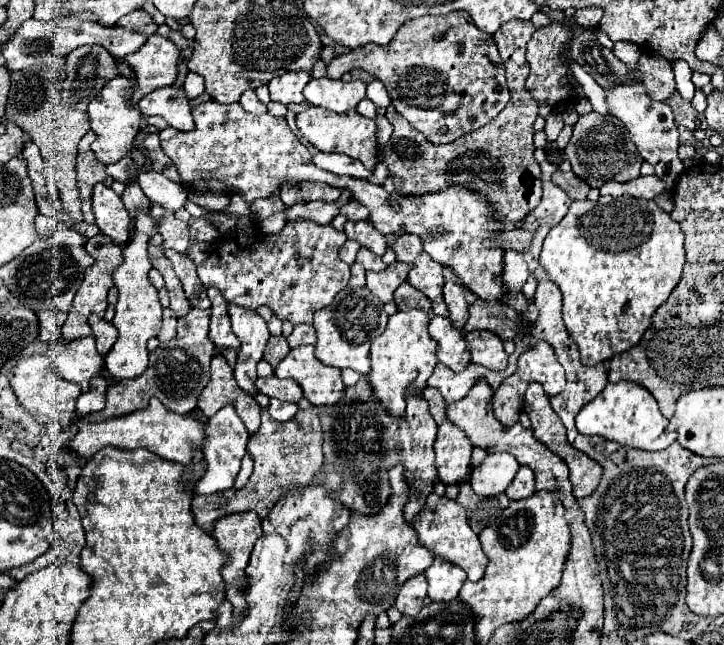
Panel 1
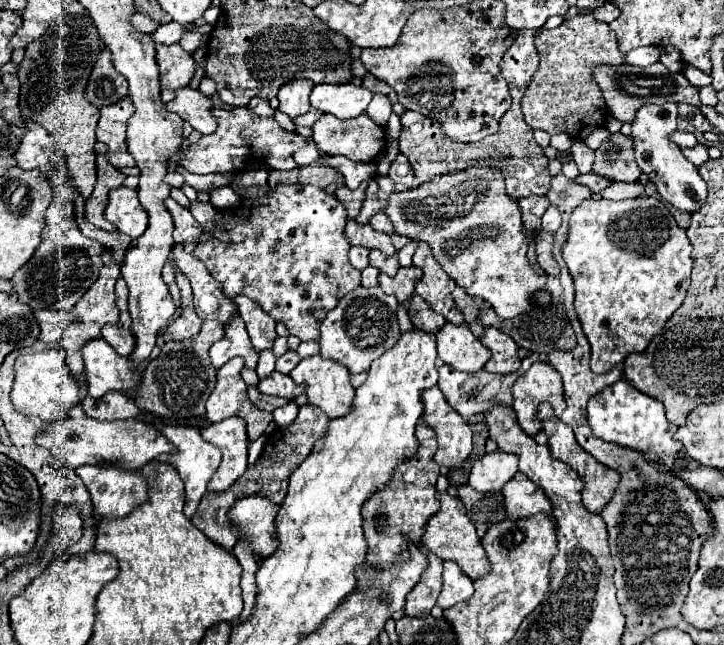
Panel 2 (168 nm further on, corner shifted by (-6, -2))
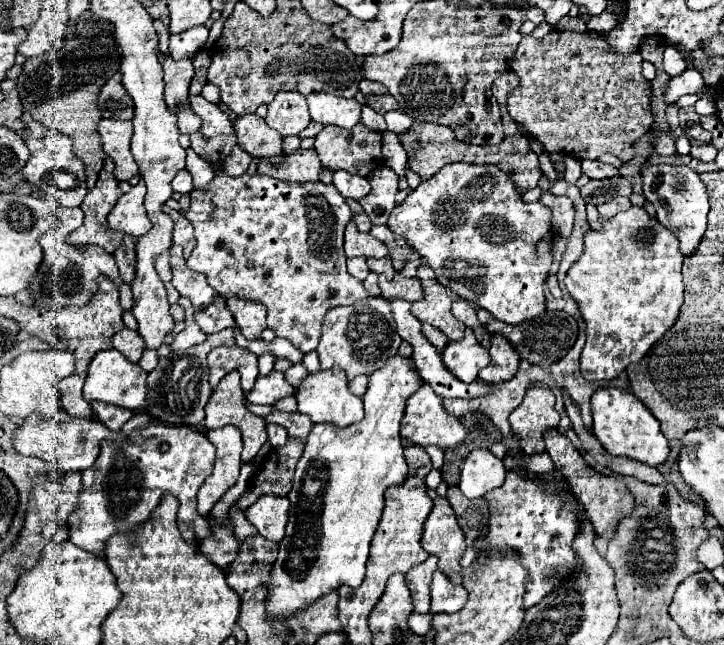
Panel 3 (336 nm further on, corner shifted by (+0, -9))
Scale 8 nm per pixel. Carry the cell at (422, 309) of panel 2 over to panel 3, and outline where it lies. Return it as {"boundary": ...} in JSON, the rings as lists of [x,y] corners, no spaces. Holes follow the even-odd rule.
{"boundary":[[[423,324],[423,334],[425,334],[425,338],[441,352],[443,348],[445,348],[445,344],[449,342],[449,338],[439,330],[439,328],[435,328],[435,326],[431,326],[431,324]]]}

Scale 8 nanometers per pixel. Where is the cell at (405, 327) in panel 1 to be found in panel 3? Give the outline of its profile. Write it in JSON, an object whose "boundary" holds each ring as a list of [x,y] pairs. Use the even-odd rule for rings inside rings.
{"boundary":[[[399,354],[391,356],[391,360],[387,360],[387,364],[383,364],[379,372],[373,372],[369,376],[369,386],[363,394],[365,418],[361,422],[345,428],[339,428],[335,424],[313,424],[311,436],[307,436],[307,448],[303,450],[303,456],[299,458],[297,470],[293,474],[293,488],[287,494],[291,502],[287,534],[279,542],[279,556],[271,568],[269,582],[265,584],[265,608],[267,616],[271,618],[271,624],[297,616],[339,586],[359,588],[359,584],[363,582],[365,562],[369,558],[369,542],[381,518],[383,494],[389,486],[403,484],[409,474],[409,466],[403,458],[399,428],[407,398],[421,386],[423,378],[415,370],[411,358]]]}

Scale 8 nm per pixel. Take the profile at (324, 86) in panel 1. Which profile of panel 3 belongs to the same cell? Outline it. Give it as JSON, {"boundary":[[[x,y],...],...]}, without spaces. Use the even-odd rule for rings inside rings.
{"boundary":[[[309,94],[307,96],[311,120],[321,124],[333,124],[339,128],[353,128],[361,120],[361,104],[355,98],[339,98],[333,94]]]}

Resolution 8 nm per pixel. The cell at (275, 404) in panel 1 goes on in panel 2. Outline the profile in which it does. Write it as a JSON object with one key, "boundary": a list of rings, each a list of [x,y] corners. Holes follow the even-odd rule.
{"boundary":[[[289,403],[289,405],[285,405],[285,407],[281,407],[281,409],[275,409],[273,411],[273,419],[275,419],[275,423],[279,425],[279,427],[289,427],[293,421],[295,421],[295,417],[297,417],[297,403]]]}

